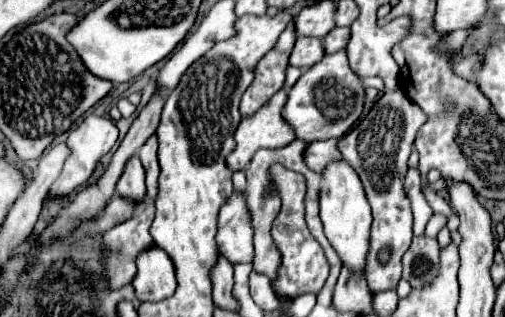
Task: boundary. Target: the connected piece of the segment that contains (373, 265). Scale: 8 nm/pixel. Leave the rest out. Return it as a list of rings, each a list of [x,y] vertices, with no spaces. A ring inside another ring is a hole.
[[[405,91],[383,93],[369,115],[339,141],[339,149],[345,161],[357,171],[373,211],[371,249],[367,255],[367,283],[371,293],[395,289],[401,279],[401,257],[409,249],[413,237],[413,215],[407,197],[403,195],[403,175],[407,173],[407,159],[425,117],[427,115],[423,115],[419,105],[407,99]],[[385,247],[389,247],[389,259],[383,263],[379,261],[379,251]]]

